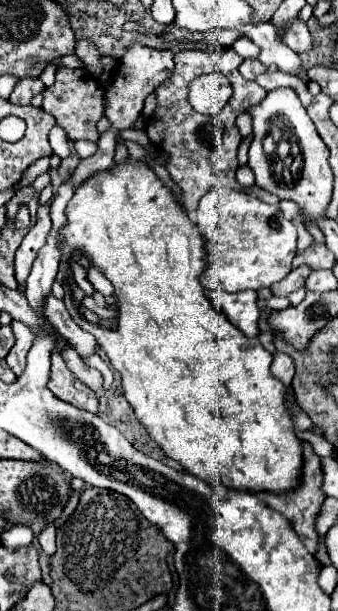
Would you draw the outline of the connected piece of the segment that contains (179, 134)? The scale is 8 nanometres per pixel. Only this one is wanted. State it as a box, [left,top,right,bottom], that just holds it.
[147,48,267,214]

